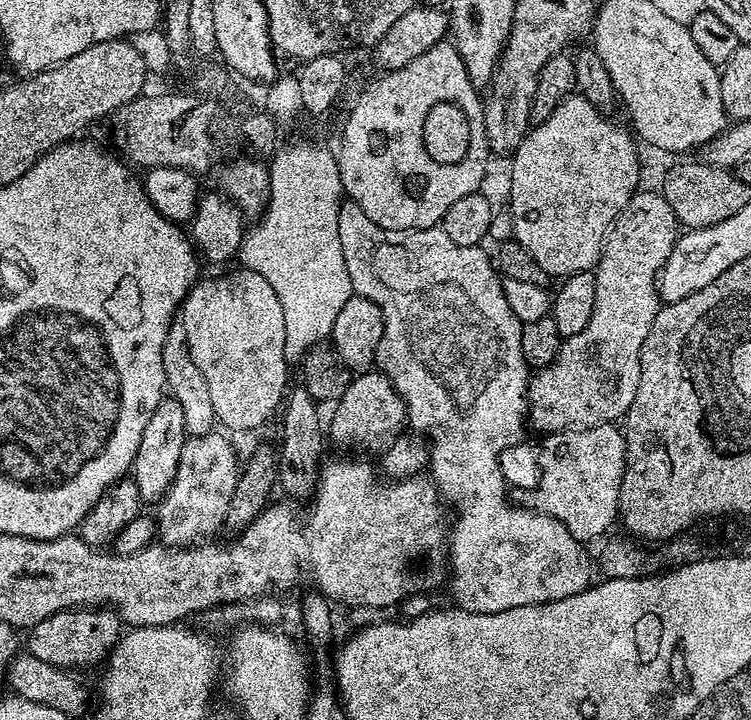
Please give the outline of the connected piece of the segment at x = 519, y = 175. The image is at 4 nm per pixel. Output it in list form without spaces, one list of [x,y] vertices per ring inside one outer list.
[[[583,94],[570,95],[561,102],[558,110],[554,110],[554,114],[550,114],[550,118],[546,118],[546,122],[535,125],[529,131],[523,142],[517,146],[516,151],[511,153],[510,156],[510,160],[512,160],[512,181],[508,184],[508,196],[512,199],[510,209],[513,214],[513,237],[519,244],[526,246],[526,250],[530,250],[534,262],[538,262],[538,266],[542,266],[542,270],[550,278],[556,278],[556,276],[557,278],[563,278],[579,272],[593,271],[600,261],[600,251],[604,249],[604,239],[608,236],[609,228],[612,227],[612,223],[616,221],[618,214],[626,206],[626,202],[630,202],[632,195],[641,187],[640,156],[636,153],[637,141],[634,139],[633,133],[625,125],[624,129],[622,125],[615,124],[614,121],[607,120],[604,116],[607,115],[601,109],[595,108]]]

